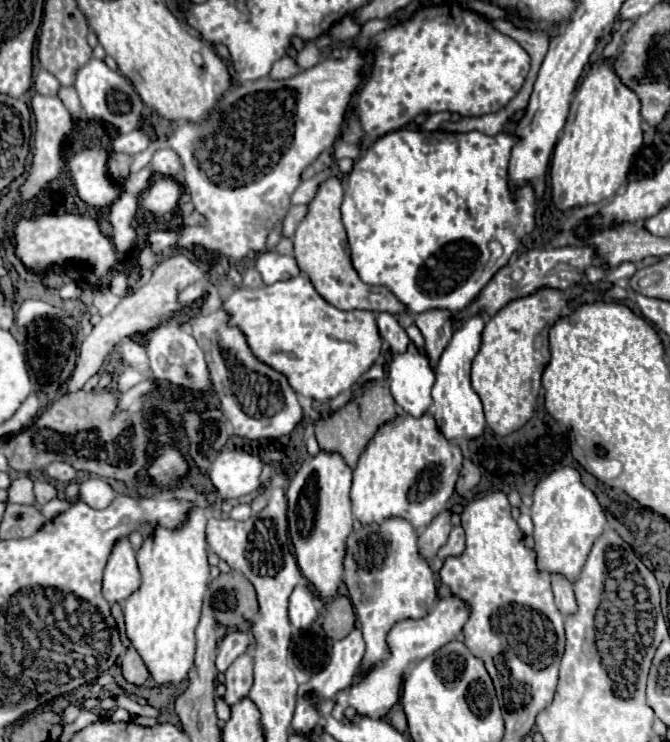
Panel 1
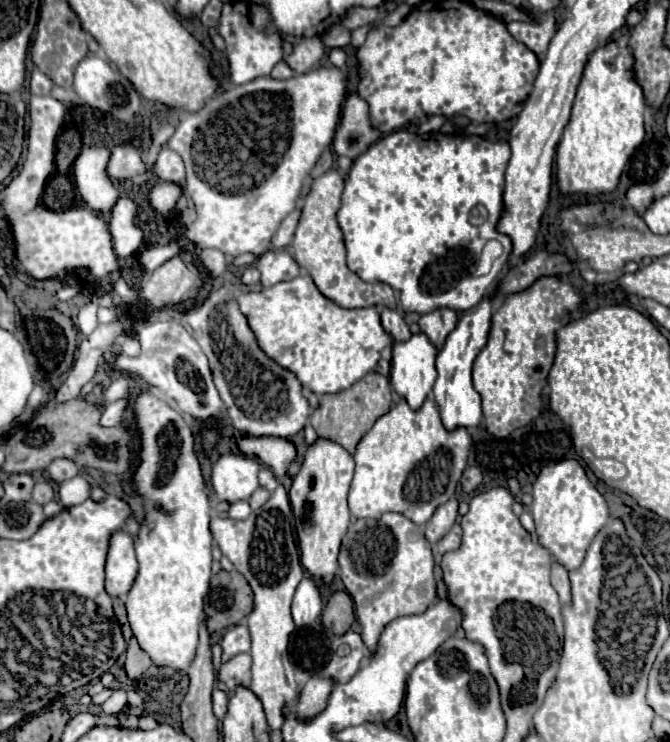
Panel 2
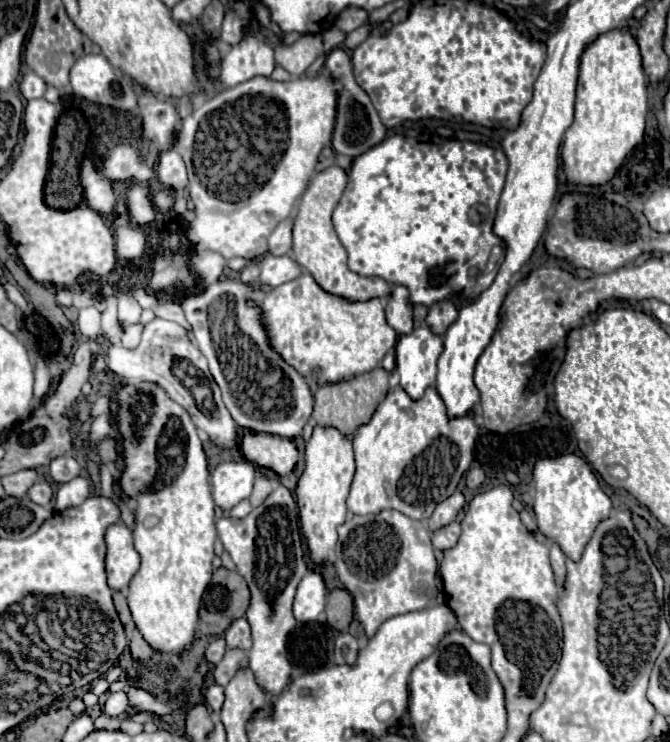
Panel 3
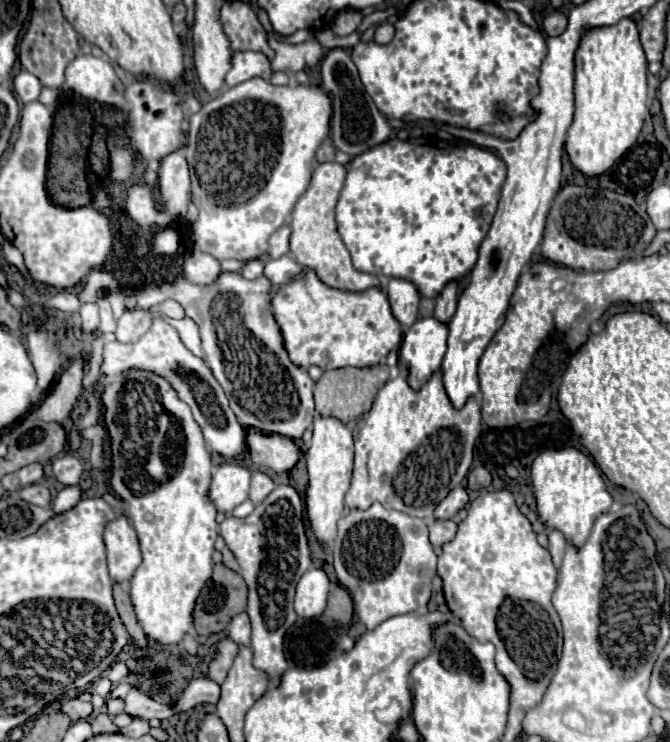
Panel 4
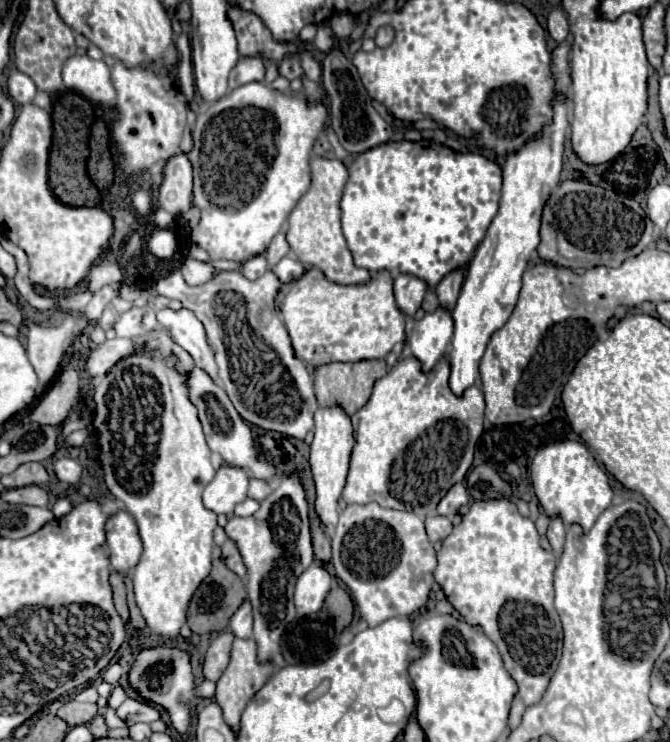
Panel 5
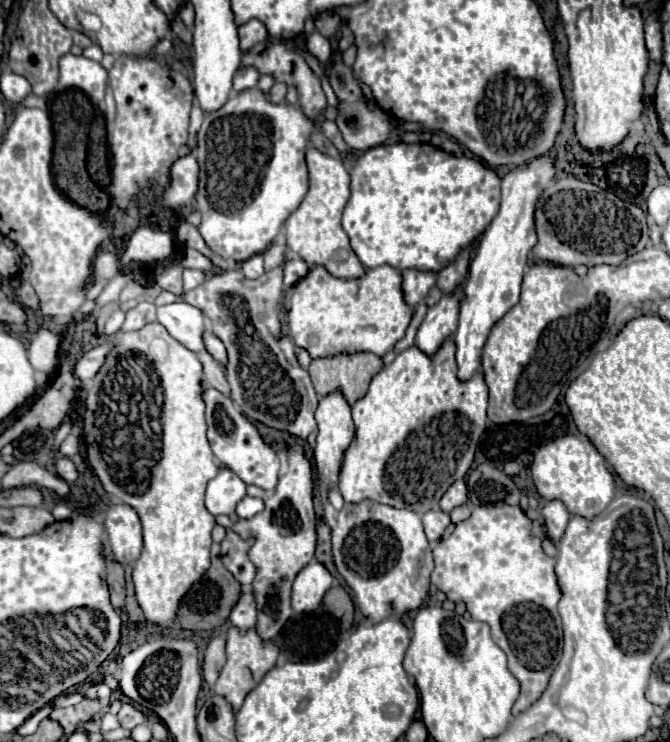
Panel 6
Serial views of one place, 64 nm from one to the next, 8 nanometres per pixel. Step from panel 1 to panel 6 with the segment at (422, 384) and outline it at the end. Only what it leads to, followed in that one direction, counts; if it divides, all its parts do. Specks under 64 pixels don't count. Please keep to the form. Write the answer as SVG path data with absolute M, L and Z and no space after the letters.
M456 292L456 296L442 296L438 304L428 308L416 334L416 346L422 352L434 354L440 344L456 332L456 308L460 308L460 292Z

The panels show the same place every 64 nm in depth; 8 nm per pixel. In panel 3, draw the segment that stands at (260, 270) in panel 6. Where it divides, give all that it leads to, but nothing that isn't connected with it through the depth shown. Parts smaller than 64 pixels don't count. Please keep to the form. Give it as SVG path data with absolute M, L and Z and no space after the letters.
M248 262L246 268L240 274L240 280L254 284L254 282L258 282L258 278L260 278L260 266L258 266L258 262Z

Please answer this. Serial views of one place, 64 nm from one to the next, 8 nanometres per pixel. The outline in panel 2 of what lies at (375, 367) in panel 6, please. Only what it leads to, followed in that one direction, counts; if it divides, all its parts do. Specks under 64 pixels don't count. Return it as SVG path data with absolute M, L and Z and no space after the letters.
M368 372L368 376L352 384L352 388L346 388L344 392L320 396L320 406L312 412L310 424L314 426L318 436L332 438L340 442L348 452L354 452L356 442L372 428L376 418L390 410L392 398L394 396L390 390L390 380L378 372Z

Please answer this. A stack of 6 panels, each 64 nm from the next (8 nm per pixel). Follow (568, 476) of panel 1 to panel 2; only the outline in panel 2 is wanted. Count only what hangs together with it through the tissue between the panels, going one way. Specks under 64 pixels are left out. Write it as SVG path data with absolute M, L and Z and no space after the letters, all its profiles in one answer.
M560 460L542 466L534 482L534 502L530 512L536 522L540 544L548 548L552 558L568 570L574 570L582 564L592 538L610 518L604 496L594 488L578 460Z

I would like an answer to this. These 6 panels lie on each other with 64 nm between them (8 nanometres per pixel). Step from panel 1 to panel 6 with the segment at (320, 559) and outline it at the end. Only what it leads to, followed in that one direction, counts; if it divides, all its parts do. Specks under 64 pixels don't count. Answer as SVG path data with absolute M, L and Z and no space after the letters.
M336 388L326 396L320 396L316 422L318 422L318 440L314 448L314 462L318 472L322 468L328 468L330 474L326 478L326 486L334 486L340 472L342 452L354 438L352 406L348 404L340 388Z

